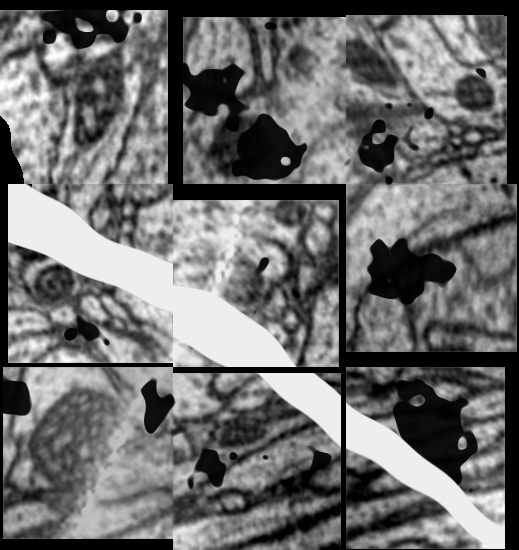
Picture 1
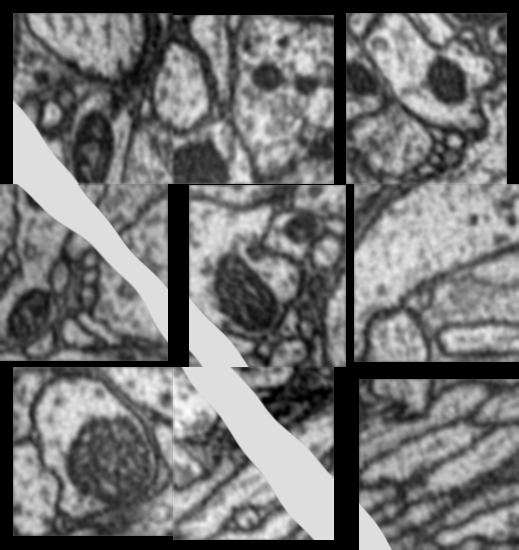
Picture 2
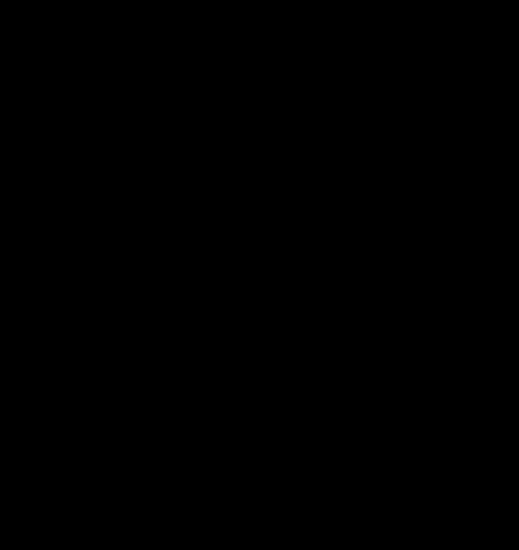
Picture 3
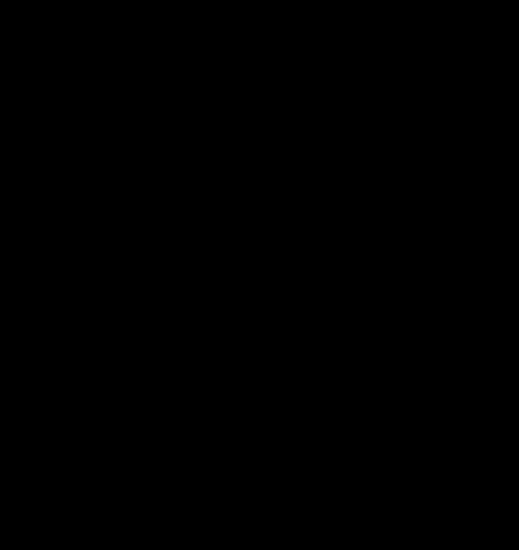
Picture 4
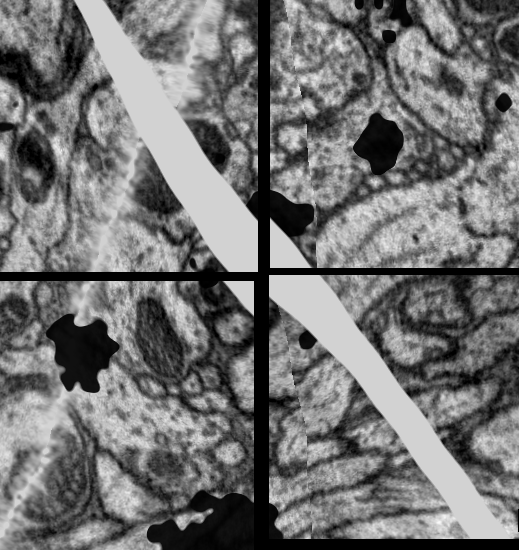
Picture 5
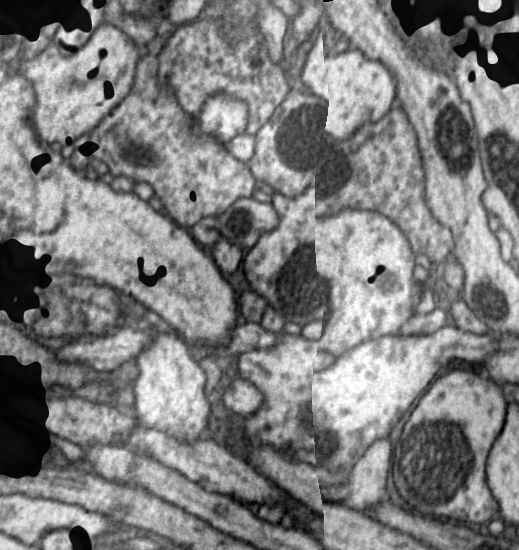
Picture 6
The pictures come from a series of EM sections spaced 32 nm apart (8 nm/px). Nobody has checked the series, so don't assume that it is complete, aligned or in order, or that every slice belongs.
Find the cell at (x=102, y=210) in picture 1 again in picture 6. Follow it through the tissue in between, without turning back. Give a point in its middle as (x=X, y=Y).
(x=454, y=276)

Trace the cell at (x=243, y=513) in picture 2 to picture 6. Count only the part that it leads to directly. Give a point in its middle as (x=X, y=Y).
(x=271, y=514)

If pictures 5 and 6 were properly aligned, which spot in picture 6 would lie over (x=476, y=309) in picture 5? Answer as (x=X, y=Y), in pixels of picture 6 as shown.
(x=32, y=317)

